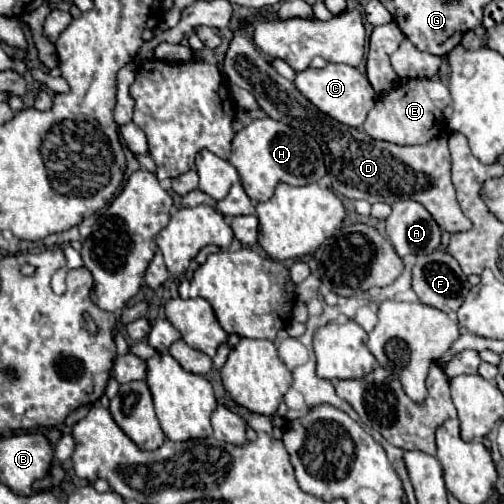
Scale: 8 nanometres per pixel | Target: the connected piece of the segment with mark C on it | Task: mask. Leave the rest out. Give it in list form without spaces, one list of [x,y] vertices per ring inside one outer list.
[[[329,62],[323,70],[307,68],[307,70],[295,74],[293,84],[321,112],[325,112],[327,116],[335,118],[337,122],[341,122],[345,126],[353,126],[353,128],[363,126],[367,112],[373,108],[375,96],[377,96],[375,90],[371,88],[367,76],[363,76],[357,68],[347,66],[347,64],[331,64]]]

